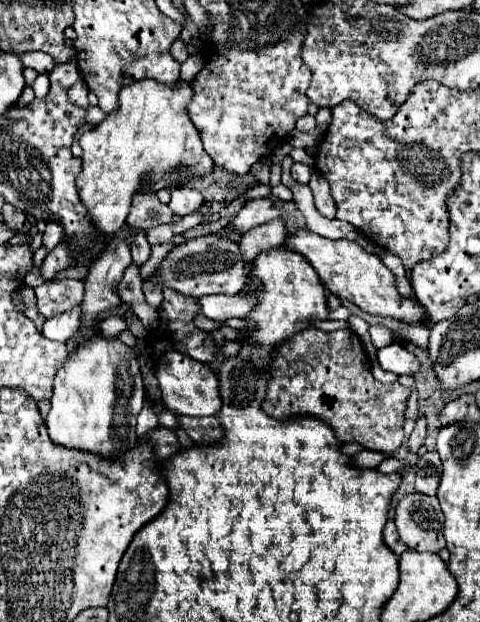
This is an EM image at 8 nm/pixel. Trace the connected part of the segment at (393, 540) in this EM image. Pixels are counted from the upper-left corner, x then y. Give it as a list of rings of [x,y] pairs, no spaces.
[[[388,520],[386,528],[384,528],[384,542],[386,542],[398,556],[408,548],[404,542],[400,542],[398,532],[396,532],[396,522],[394,522],[394,520]]]

